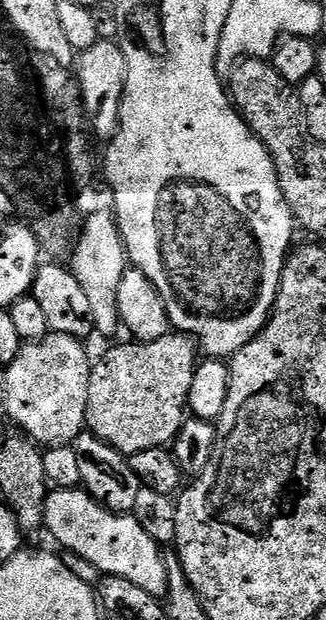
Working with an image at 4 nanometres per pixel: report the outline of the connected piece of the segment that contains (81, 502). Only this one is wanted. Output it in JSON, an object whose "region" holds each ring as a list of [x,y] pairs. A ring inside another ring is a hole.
{"region":[[[81,487],[54,488],[46,500],[44,528],[54,535],[60,547],[67,548],[84,563],[94,568],[110,568],[106,569],[109,575],[123,576],[155,598],[165,597],[168,574],[163,549],[140,526],[137,516],[105,508]]]}

